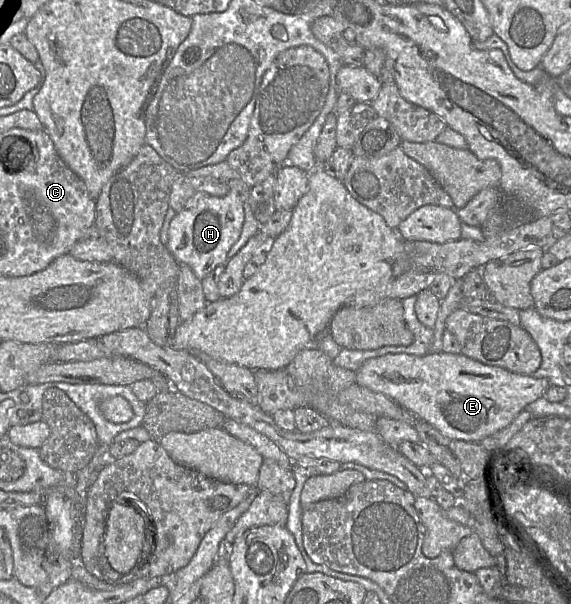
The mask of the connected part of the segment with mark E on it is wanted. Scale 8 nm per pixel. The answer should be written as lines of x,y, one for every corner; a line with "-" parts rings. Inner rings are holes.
443,351
423,356
397,353
371,358
356,371
356,384
386,395
451,440
477,443
507,427
528,404
545,395
551,386
546,378
514,373
502,367
483,364
461,353

